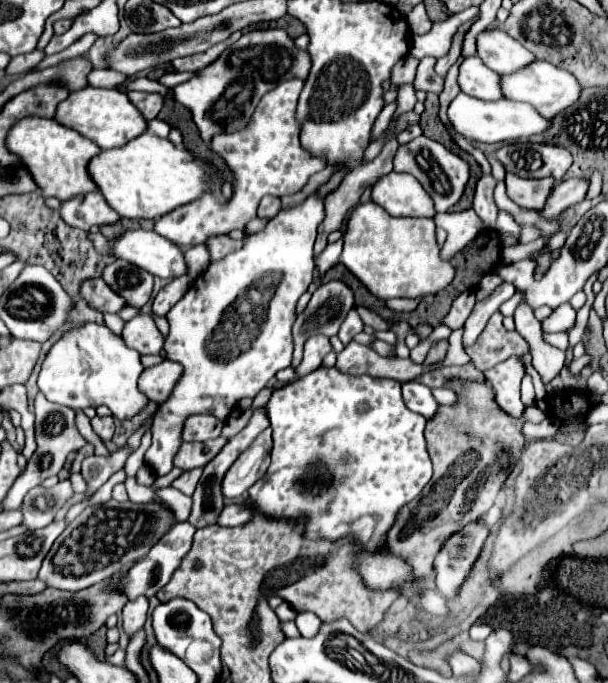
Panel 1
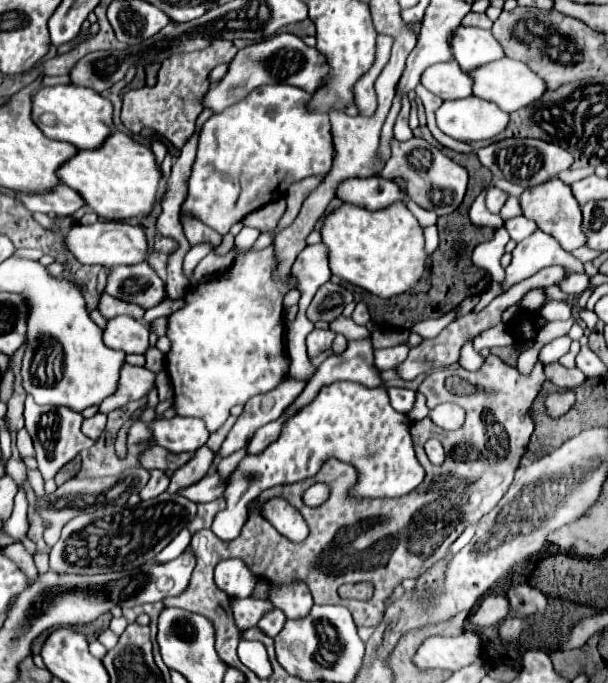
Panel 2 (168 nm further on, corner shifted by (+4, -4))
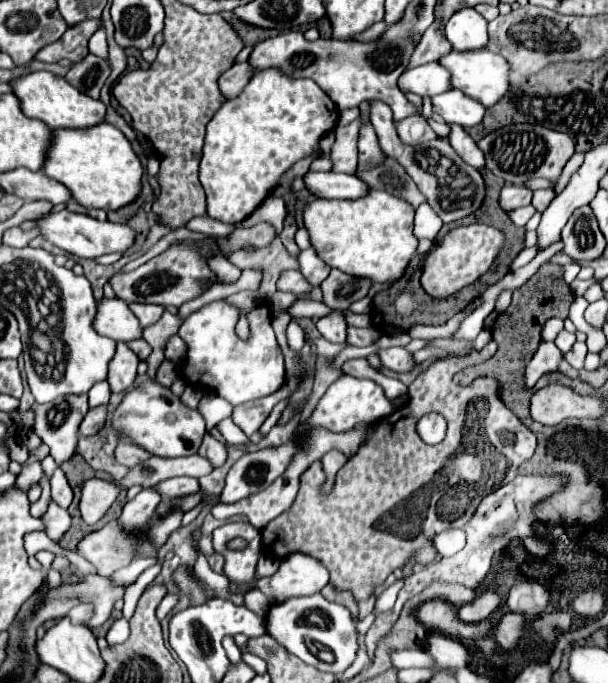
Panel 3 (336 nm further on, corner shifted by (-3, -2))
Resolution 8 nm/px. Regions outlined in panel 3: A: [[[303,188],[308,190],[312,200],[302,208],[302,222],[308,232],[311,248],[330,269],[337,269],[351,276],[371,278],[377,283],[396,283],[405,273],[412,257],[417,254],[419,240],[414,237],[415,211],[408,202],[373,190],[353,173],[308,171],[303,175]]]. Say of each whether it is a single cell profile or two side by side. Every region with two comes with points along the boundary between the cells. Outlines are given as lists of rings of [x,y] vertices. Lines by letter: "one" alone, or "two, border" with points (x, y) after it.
A: two, border (369, 188), (363, 195), (354, 199), (313, 198)

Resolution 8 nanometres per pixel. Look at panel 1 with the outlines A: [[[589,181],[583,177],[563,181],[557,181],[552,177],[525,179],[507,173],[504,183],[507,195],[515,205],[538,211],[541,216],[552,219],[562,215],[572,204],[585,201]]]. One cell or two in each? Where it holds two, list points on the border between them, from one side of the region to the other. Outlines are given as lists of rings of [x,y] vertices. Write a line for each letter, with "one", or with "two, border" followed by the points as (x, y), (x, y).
A: two, border (558, 181), (548, 197), (539, 212)

